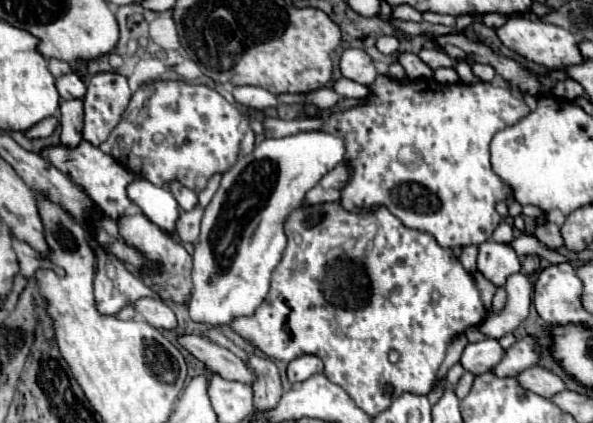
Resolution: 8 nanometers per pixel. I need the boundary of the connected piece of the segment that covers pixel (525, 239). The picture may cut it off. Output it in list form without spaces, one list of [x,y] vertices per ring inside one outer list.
[[[521,234],[519,238],[513,238],[513,240],[509,242],[509,246],[513,246],[513,250],[515,250],[515,254],[517,254],[519,258],[523,258],[525,254],[537,254],[539,258],[545,258],[545,260],[549,260],[551,264],[557,264],[557,262],[567,260],[567,258],[563,258],[559,252],[555,252],[555,250],[547,248],[545,244],[537,242],[535,234]]]

